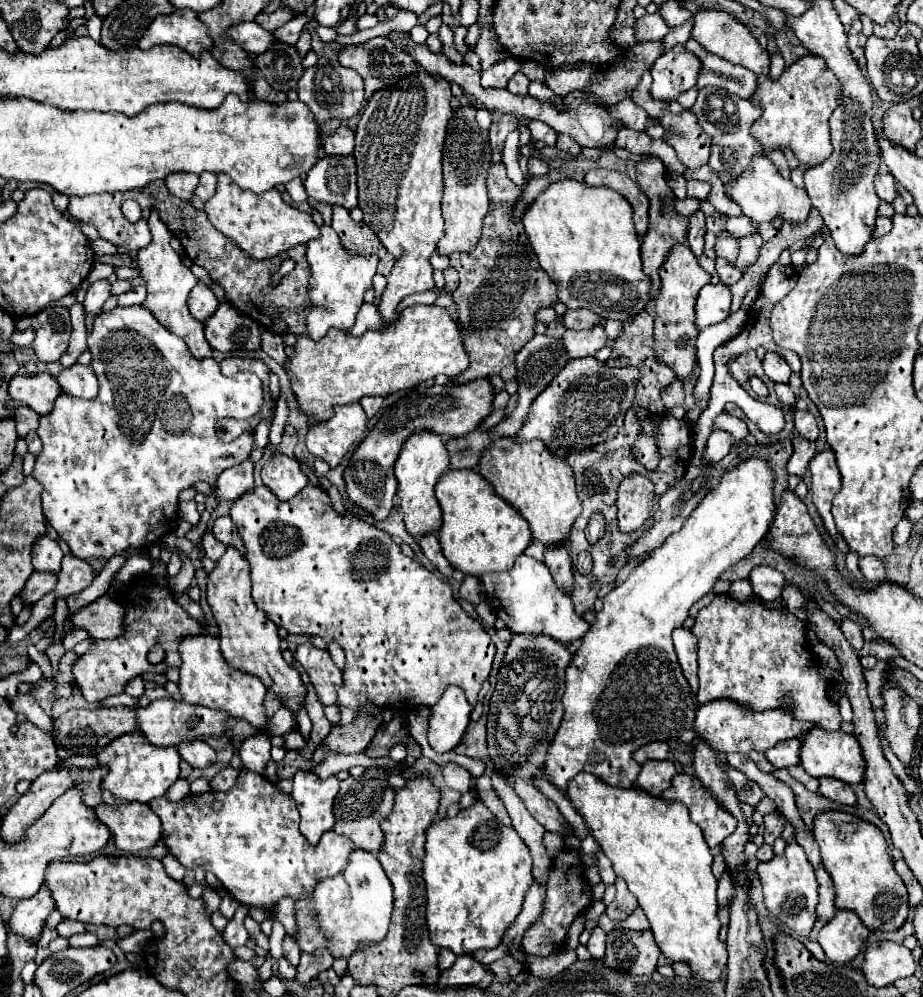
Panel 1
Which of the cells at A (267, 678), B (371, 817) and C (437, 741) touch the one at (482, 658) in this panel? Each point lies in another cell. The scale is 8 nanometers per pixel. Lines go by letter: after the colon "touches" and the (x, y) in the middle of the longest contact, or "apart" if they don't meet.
A: touches (253, 597)
B: apart
C: touches (460, 689)

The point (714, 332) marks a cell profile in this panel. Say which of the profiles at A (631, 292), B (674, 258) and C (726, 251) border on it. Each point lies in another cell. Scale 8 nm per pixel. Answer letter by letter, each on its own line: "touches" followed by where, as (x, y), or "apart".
A: apart
B: touches (696, 350)
C: apart

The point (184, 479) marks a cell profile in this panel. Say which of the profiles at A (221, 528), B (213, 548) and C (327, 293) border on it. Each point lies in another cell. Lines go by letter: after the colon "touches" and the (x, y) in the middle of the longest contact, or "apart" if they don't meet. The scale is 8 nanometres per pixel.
A: apart
B: apart
C: apart

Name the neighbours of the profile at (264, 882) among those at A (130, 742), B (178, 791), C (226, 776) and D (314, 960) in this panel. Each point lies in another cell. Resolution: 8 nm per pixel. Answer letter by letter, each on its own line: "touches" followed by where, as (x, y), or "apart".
A: touches (155, 797)
B: touches (176, 800)
C: touches (231, 787)
D: apart

